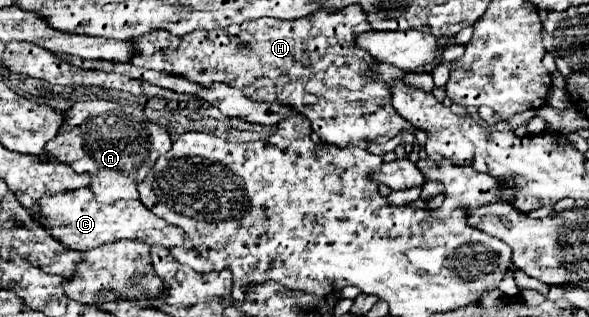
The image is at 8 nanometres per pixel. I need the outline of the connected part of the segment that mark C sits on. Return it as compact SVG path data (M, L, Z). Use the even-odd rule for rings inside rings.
M89 188L63 192L63 194L47 194L41 200L41 224L67 248L73 250L91 250L101 244L111 244L117 240L141 240L147 244L161 244L165 248L179 246L185 240L185 232L181 228L161 220L157 214L149 212L141 204L141 200L117 200L113 204L99 204L89 192Z

